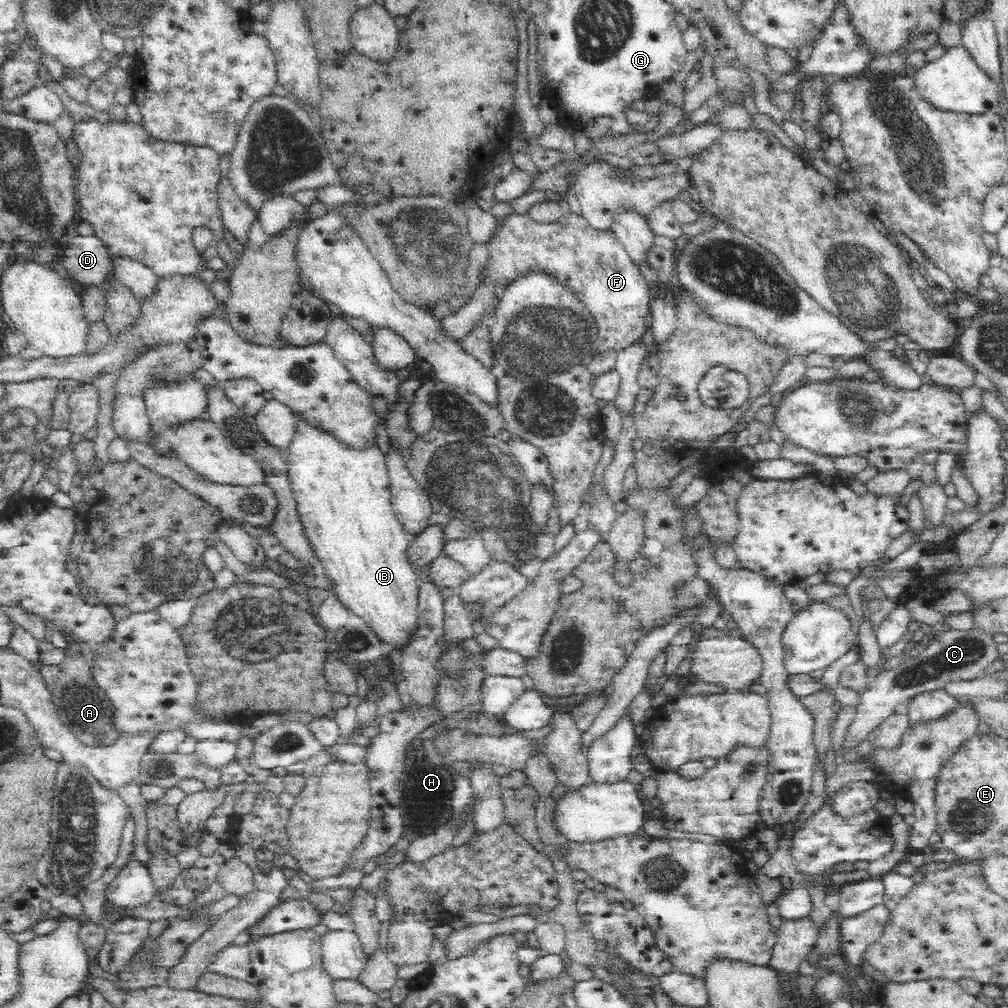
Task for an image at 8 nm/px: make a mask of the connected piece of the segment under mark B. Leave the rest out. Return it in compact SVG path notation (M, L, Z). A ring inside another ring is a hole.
M293 412L296 432L285 451L288 483L297 502L306 537L321 560L324 573L332 580L332 592L353 614L359 616L384 641L400 649L416 624L419 575L408 565L406 548L410 538L395 517L391 505L391 486L384 454L375 440L354 448L327 430L312 424L301 412Z

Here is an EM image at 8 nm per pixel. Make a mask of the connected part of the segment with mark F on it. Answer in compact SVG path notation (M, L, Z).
M572 212L546 224L530 219L528 213L512 213L502 216L502 228L488 241L487 250L488 263L484 272L498 294L532 272L551 280L555 278L573 292L598 328L588 357L621 351L648 334L652 300L649 284L610 229L596 230L583 215Z

